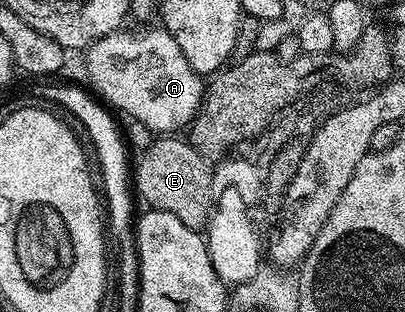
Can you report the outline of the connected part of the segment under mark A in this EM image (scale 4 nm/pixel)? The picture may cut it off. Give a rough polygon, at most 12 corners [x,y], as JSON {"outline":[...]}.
{"outline":[[163,28],[73,50],[61,78],[154,131],[197,117],[203,76]]}

